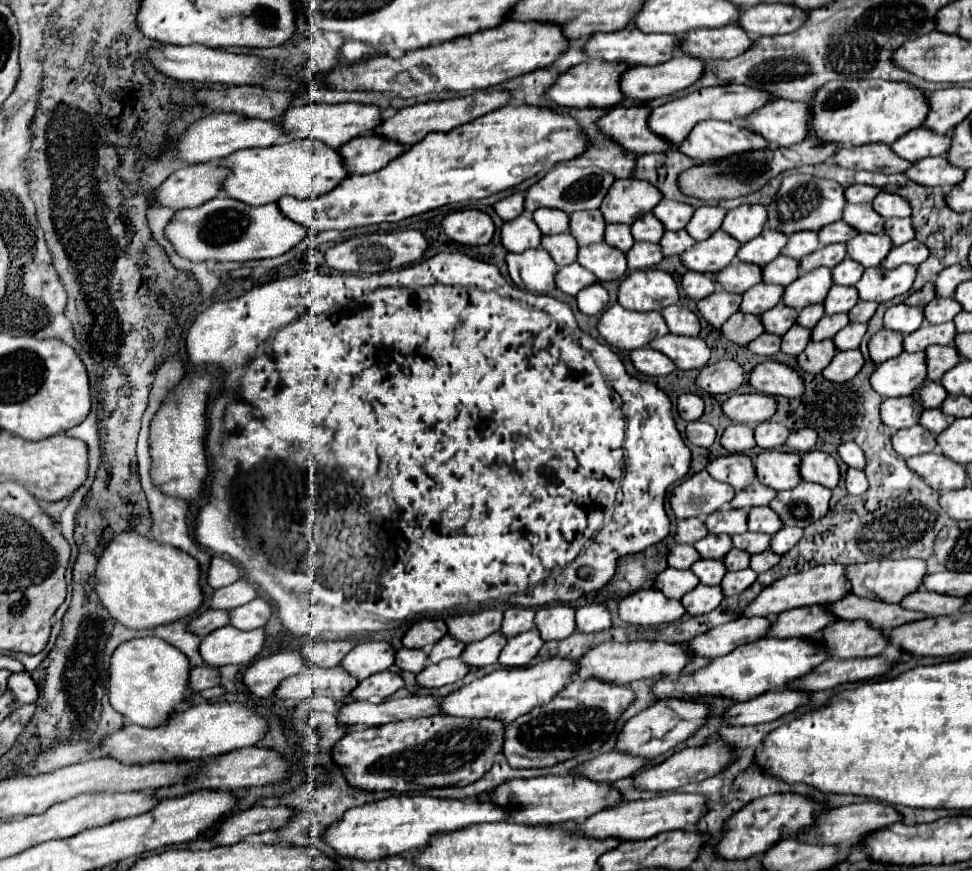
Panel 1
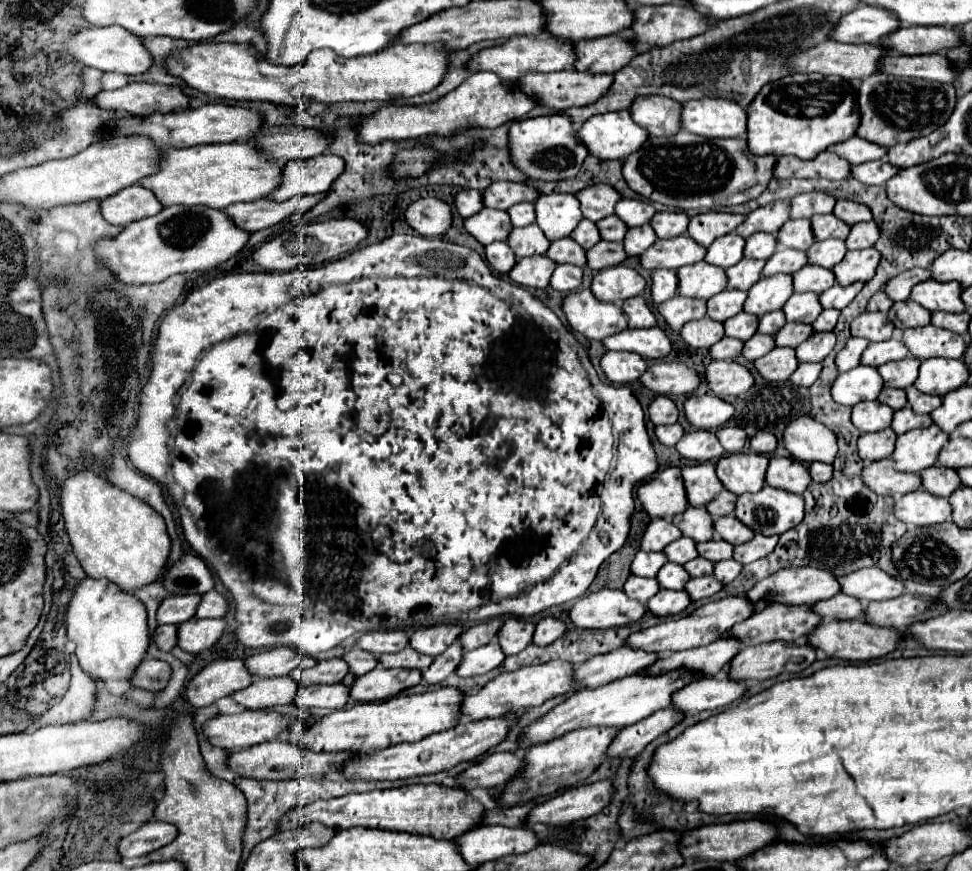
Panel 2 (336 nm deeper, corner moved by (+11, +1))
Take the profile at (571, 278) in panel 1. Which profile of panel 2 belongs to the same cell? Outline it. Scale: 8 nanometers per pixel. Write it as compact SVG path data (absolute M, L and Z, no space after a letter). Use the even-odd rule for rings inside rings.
M532 255L522 257L510 269L508 277L526 287L526 289L544 289L550 285L550 273L554 273L554 265L546 255Z

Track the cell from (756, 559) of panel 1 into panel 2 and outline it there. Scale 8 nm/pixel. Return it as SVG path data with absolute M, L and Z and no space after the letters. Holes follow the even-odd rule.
M734 559L718 561L718 563L714 565L714 577L716 577L722 585L734 581L740 571L742 571L742 565L738 565L738 561L734 561Z

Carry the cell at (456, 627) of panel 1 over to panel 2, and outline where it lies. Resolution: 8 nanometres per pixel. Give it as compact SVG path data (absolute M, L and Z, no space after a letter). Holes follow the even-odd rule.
M434 625L428 629L418 629L410 637L410 647L422 655L436 657L444 653L462 633L460 625Z

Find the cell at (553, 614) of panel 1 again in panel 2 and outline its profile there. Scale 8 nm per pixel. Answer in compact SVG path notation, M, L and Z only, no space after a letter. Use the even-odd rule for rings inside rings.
M510 617L498 631L498 643L502 645L502 651L506 655L514 655L532 643L532 633L534 633L534 623Z

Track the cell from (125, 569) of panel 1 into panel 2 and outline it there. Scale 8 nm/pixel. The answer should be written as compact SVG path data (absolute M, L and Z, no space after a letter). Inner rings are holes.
M76 471L62 483L62 517L82 569L92 579L110 579L122 591L136 591L156 581L168 561L170 537L162 515L128 491L122 491L94 471Z

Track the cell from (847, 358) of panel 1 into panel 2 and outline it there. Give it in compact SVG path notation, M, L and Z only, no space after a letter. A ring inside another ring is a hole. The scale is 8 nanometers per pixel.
M818 363L818 365L798 365L798 369L792 373L792 377L790 377L790 383L794 383L794 385L798 385L798 387L810 387L816 379L818 379L818 375L820 375L820 371L822 371L822 365Z

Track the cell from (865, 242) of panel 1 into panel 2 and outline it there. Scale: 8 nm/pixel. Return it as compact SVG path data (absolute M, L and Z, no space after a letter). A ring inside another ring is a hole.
M826 239L826 241L816 241L808 251L808 265L820 265L826 269L832 269L838 261L842 261L846 253L846 245L838 239Z

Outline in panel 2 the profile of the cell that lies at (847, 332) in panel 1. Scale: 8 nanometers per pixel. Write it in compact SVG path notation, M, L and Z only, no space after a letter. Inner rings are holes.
M812 333L804 343L796 347L796 359L800 363L820 363L832 349L834 349L836 337L834 333Z

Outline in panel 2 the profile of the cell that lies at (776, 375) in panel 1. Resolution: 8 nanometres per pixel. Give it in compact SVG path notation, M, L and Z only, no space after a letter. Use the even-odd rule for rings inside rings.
M712 361L706 365L706 385L716 397L734 397L754 383L750 371L736 361Z

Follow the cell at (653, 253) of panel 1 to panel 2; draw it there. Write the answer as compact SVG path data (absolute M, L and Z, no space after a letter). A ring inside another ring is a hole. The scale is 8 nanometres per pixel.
M598 241L594 247L586 251L586 267L600 271L612 265L618 265L626 259L626 253L622 249L622 243L610 243L610 241Z

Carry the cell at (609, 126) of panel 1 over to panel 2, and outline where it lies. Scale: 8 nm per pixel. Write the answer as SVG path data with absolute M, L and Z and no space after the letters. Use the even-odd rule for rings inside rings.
M544 115L534 119L520 119L510 125L508 131L510 161L526 177L538 181L564 181L576 177L586 159L586 147L578 141L572 121L566 115Z

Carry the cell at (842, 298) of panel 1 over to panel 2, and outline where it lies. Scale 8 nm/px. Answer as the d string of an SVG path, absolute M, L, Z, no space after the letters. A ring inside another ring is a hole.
M794 293L786 305L782 307L782 311L786 313L786 321L796 321L796 323L812 323L814 317L818 317L818 313L822 311L822 307L818 305L818 295L816 293Z

